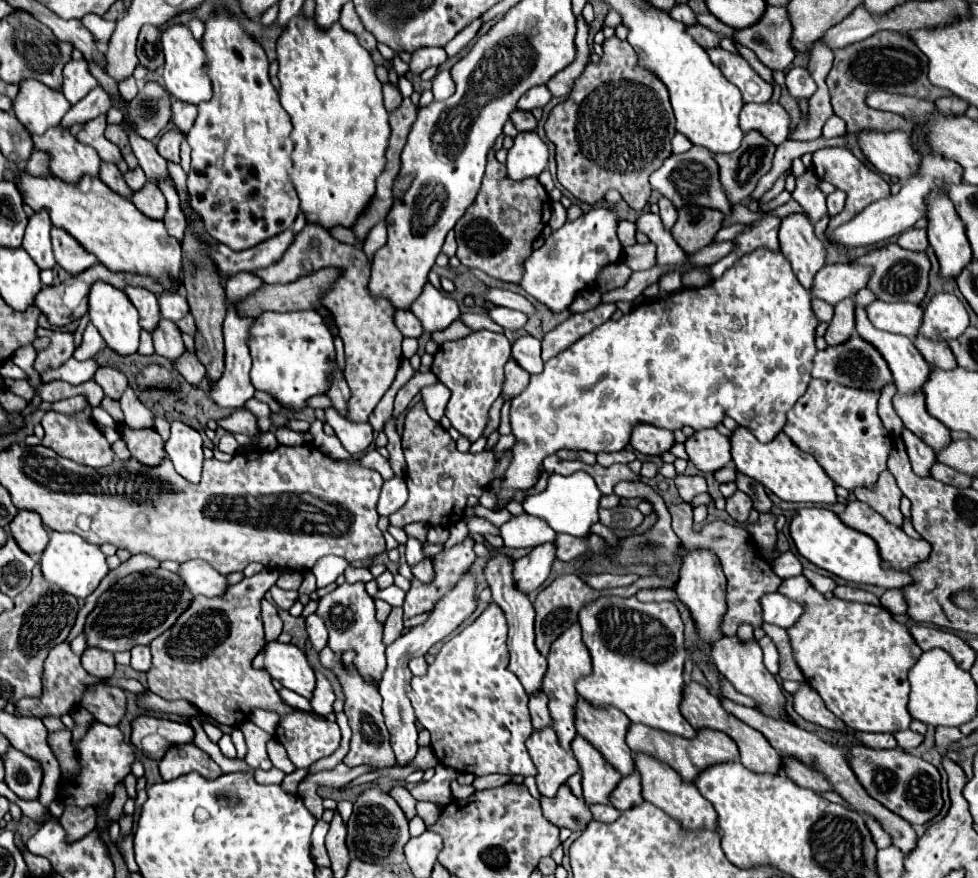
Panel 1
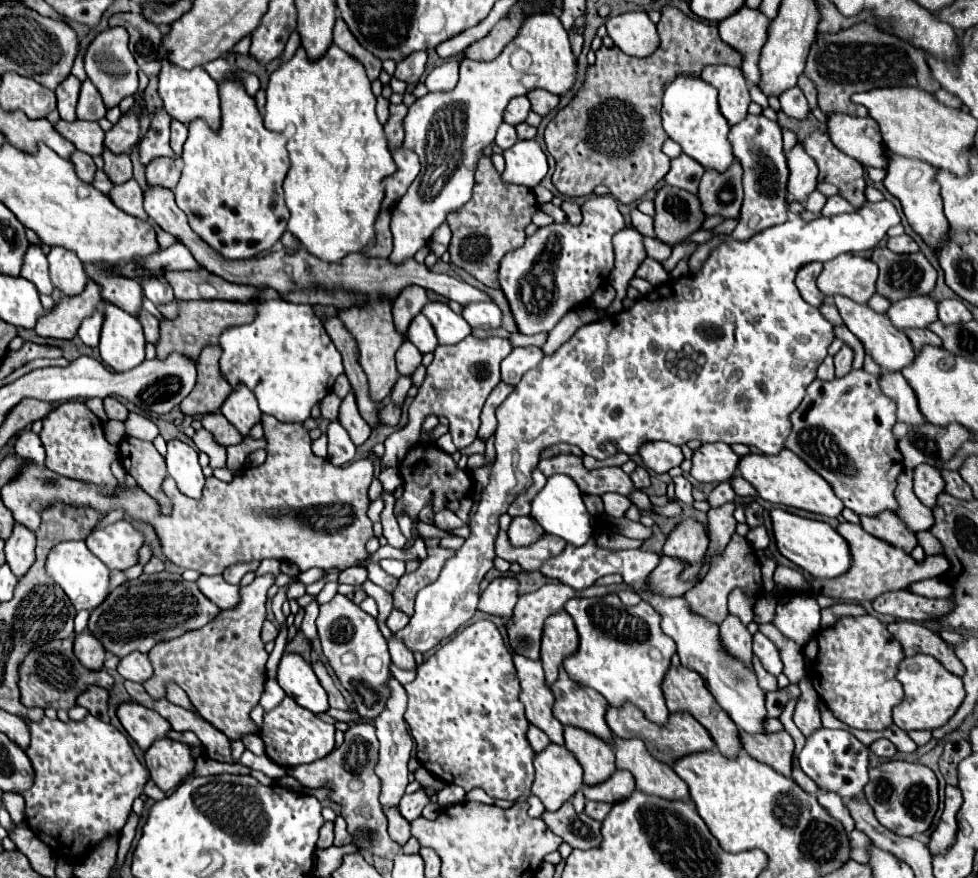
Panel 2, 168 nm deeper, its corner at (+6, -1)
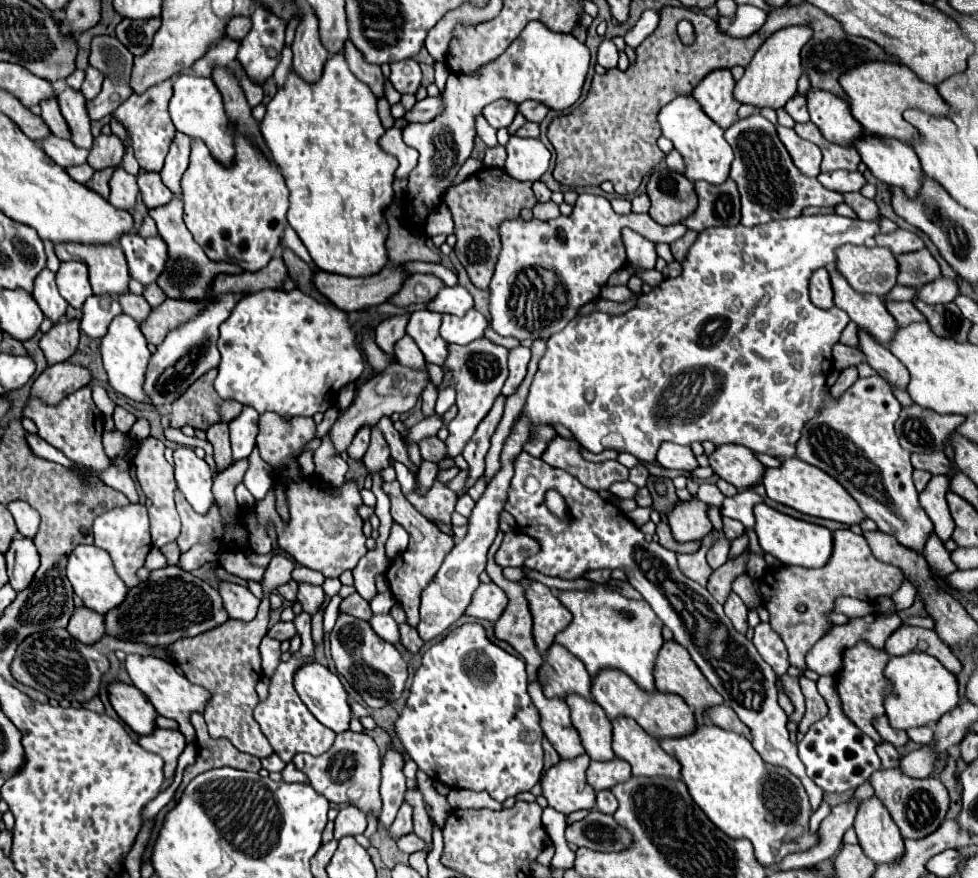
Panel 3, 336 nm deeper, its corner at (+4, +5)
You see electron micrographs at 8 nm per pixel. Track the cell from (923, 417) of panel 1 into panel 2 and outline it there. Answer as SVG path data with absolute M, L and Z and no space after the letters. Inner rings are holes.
M886 374L880 376L880 388L882 392L896 404L896 418L898 422L904 422L908 426L924 426L926 418L922 416L918 408L918 400L910 384L904 380L902 374Z

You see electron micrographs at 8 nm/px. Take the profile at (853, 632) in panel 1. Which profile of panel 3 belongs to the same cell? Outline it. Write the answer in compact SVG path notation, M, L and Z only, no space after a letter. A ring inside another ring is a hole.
M860 642L856 648L850 648L850 652L844 652L844 668L836 680L844 714L862 732L866 732L866 736L870 736L876 744L882 744L882 738L874 730L872 720L876 716L884 714L882 702L884 702L884 694L888 692L890 684L888 684L888 680L884 680L882 674L884 674L884 666L888 664L888 660L890 660L890 654L886 650L876 650L876 648L870 648L866 642Z

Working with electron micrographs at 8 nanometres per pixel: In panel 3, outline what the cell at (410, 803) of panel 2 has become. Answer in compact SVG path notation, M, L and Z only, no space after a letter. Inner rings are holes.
M404 802L404 804L400 806L398 816L396 816L394 824L390 826L388 834L390 834L392 840L398 840L398 838L402 838L402 836L406 836L406 834L410 834L410 832L412 832L412 808L408 808L408 804Z

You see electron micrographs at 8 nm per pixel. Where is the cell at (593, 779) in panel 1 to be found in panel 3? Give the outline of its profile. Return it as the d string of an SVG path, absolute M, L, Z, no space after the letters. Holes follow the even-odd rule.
M570 694L566 698L566 704L572 712L572 722L582 738L582 744L586 748L586 754L592 760L610 760L614 758L612 752L612 724L604 710L594 702L586 700L584 696Z

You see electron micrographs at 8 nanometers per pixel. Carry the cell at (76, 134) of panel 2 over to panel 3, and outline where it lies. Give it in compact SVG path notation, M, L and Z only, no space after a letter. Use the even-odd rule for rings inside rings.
M56 95L42 100L40 108L42 108L40 116L46 122L48 130L58 138L68 138L68 124L66 124L66 120L64 120L64 116L60 112Z

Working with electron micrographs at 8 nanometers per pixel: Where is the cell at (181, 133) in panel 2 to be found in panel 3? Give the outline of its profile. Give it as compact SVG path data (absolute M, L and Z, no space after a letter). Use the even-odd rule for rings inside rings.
M178 132L176 134L176 140L172 142L172 148L170 148L168 156L166 156L166 164L164 164L162 172L160 172L164 186L174 196L180 196L182 194L180 180L182 180L188 164L190 164L190 140L182 132Z

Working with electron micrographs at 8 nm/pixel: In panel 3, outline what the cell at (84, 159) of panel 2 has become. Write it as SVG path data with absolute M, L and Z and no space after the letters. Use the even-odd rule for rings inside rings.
M46 136L38 140L38 146L62 168L68 168L70 164L84 164L88 158L88 150L76 148L70 140L62 140L56 136Z

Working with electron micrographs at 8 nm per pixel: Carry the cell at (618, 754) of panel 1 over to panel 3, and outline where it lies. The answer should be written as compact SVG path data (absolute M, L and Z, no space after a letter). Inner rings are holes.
M554 642L548 648L546 656L542 658L544 662L538 668L538 678L542 680L544 694L548 698L552 696L566 698L572 692L584 698L592 698L590 694L592 678L588 676L584 664L580 664L580 660L576 660L576 656L572 656L564 646Z

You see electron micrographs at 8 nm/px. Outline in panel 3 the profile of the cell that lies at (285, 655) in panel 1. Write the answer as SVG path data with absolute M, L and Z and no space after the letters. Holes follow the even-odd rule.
M312 662L296 672L294 686L318 722L334 732L348 730L352 718L348 692L336 674L332 674L326 666Z

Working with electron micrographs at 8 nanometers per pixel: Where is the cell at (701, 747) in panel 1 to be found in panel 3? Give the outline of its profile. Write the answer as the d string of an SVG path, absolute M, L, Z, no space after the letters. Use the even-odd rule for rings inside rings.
M608 668L604 672L598 672L598 676L592 678L592 698L604 708L606 716L610 720L618 716L630 716L634 718L650 736L654 738L676 738L694 732L696 720L690 706L678 696L678 694L662 694L662 692L644 692L638 688L638 684L624 676L624 672L616 672L614 668Z

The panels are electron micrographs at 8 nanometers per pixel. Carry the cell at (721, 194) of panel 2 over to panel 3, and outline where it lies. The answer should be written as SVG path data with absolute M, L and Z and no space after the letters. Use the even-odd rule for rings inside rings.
M702 180L694 182L694 190L698 194L698 208L682 222L688 230L704 230L710 226L736 226L740 224L740 194L736 192L736 184L732 184L732 180L726 180L720 186L712 186L712 184L704 184Z

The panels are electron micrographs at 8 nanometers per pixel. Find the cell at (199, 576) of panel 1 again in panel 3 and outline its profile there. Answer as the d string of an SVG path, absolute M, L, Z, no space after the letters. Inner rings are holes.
M222 582L218 592L224 600L224 608L230 614L230 618L250 622L256 616L260 600L248 588L232 582Z

